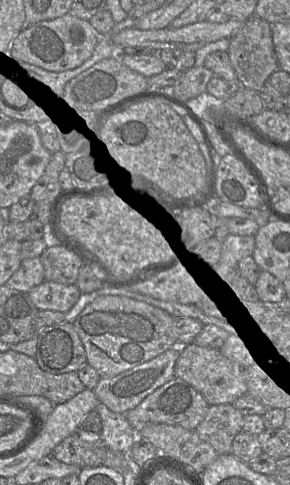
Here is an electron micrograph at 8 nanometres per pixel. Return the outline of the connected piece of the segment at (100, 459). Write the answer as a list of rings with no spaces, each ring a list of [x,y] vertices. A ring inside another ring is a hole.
[[[74,433],[65,438],[54,448],[52,456],[65,464],[75,465],[83,468],[95,468],[103,465],[105,461],[109,459],[110,453],[110,449],[101,439],[101,433],[99,440],[93,440],[92,442],[84,441],[76,433]]]

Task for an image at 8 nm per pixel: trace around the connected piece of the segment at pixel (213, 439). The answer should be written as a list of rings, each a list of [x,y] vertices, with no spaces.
[[[233,404],[212,405],[195,431],[218,455],[229,454],[233,439],[243,431],[243,417]]]

